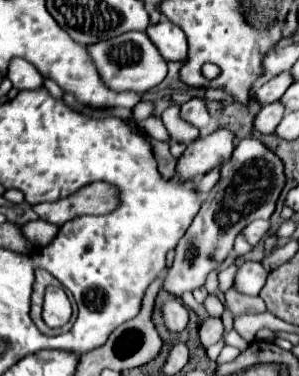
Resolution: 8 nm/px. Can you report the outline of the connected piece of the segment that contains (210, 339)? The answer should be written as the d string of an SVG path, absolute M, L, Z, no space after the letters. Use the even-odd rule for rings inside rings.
M209 317L203 325L201 325L201 329L199 329L199 339L201 339L201 345L207 349L209 345L213 345L213 343L217 343L221 337L223 337L223 331L225 331L225 327L223 327L223 321L219 319L219 317Z

